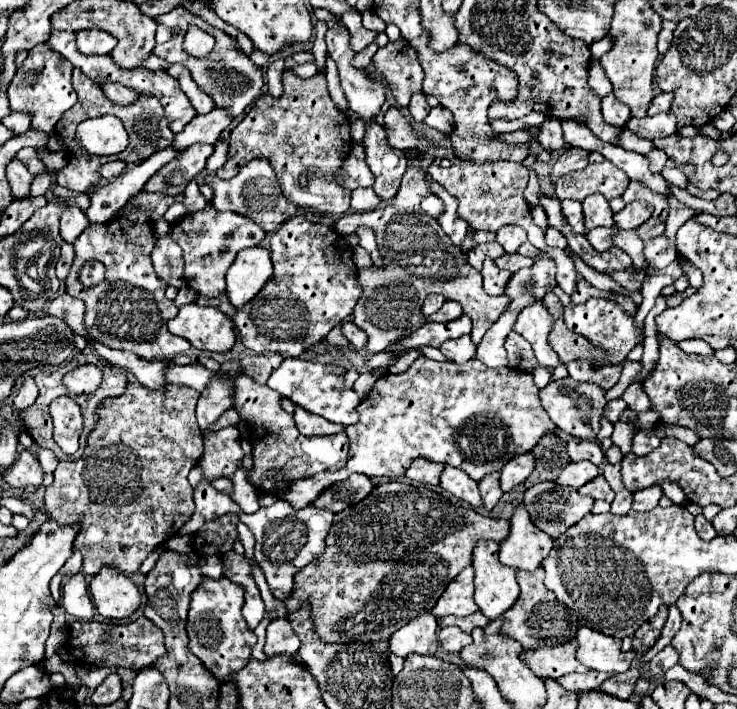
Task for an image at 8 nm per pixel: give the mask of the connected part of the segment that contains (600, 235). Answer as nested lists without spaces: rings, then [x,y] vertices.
[[[594,228],[586,234],[586,238],[594,250],[606,252],[612,246],[612,234],[616,234],[616,228]]]

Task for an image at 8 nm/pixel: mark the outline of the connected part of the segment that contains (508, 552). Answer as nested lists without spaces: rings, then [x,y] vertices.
[[[522,504],[516,508],[510,524],[510,536],[500,544],[500,562],[514,570],[534,572],[552,550],[554,540],[532,524]]]

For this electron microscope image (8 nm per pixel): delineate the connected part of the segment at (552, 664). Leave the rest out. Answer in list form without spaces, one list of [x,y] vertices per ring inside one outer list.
[[[576,640],[562,646],[528,650],[524,652],[524,660],[528,660],[528,666],[540,680],[558,680],[570,672],[588,672],[588,668],[576,660]]]

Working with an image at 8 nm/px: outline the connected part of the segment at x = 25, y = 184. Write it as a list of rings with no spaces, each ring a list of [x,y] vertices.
[[[14,158],[8,164],[6,176],[8,176],[8,182],[10,182],[14,198],[26,198],[30,194],[30,184],[32,184],[34,176],[28,172],[28,168],[18,158]]]

